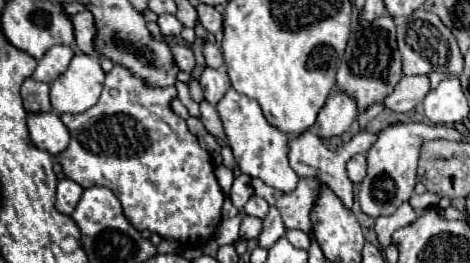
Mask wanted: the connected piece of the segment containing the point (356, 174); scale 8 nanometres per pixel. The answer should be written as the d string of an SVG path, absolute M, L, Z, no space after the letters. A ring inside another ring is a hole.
M360 152L360 154L354 154L354 158L350 158L350 162L346 164L346 170L348 170L348 178L358 184L364 180L366 176L366 154Z

